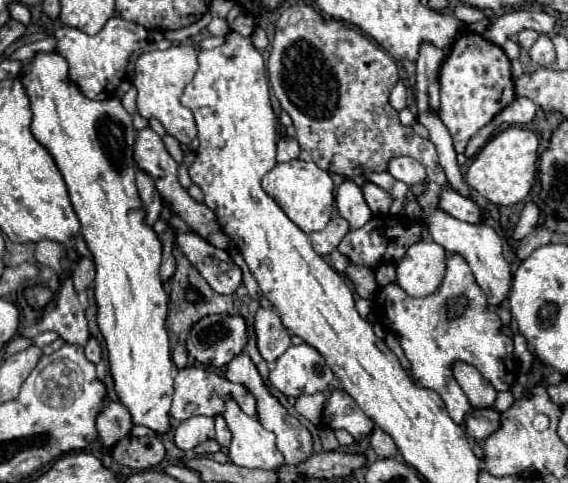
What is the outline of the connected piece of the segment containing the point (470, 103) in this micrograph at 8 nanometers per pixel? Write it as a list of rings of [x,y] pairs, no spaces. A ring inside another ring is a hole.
[[[467,27],[461,29],[461,33],[451,45],[451,53],[441,65],[439,87],[441,87],[439,115],[453,137],[457,153],[463,153],[469,139],[515,99],[511,63],[505,51],[499,45],[489,43],[481,33],[475,33]]]

